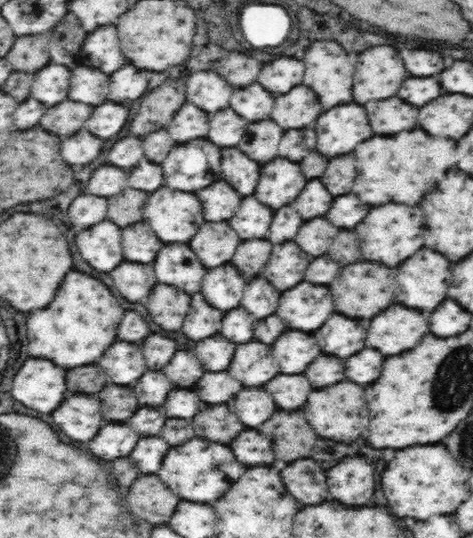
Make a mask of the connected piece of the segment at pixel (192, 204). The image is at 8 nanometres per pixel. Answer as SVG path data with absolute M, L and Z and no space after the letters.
M157 189L143 207L143 219L167 243L187 243L203 225L201 201L193 193Z

